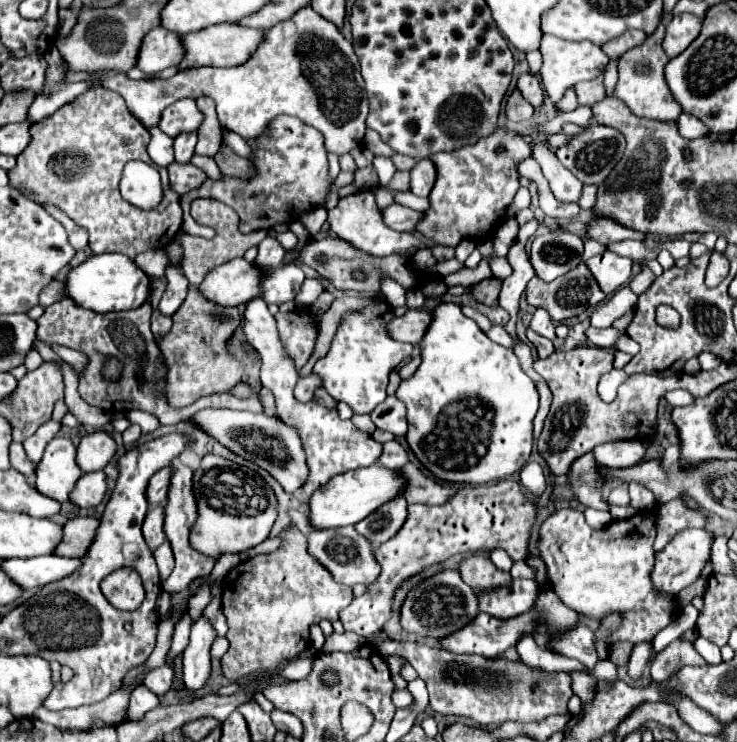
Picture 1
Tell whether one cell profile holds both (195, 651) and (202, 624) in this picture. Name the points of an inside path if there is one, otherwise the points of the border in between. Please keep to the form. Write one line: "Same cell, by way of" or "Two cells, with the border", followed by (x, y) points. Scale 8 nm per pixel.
Same cell, by way of (198, 638)

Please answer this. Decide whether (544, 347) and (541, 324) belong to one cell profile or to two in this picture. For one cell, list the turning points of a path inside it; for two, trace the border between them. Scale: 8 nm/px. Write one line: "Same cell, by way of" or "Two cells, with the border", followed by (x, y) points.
Two cells, with the border (529, 328), (530, 330), (533, 330), (533, 333), (539, 334), (540, 336), (543, 336), (544, 338), (549, 338), (551, 341), (553, 341)

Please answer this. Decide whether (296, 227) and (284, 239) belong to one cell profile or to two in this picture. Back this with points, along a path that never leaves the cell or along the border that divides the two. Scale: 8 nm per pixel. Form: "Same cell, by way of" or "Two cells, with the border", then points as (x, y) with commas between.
Two cells, with the border (287, 251), (294, 249), (298, 242), (296, 234), (289, 230)

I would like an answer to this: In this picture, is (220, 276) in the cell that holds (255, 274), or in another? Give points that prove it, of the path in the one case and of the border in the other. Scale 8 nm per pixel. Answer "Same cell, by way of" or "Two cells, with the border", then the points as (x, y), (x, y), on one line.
Same cell, by way of (236, 284)

